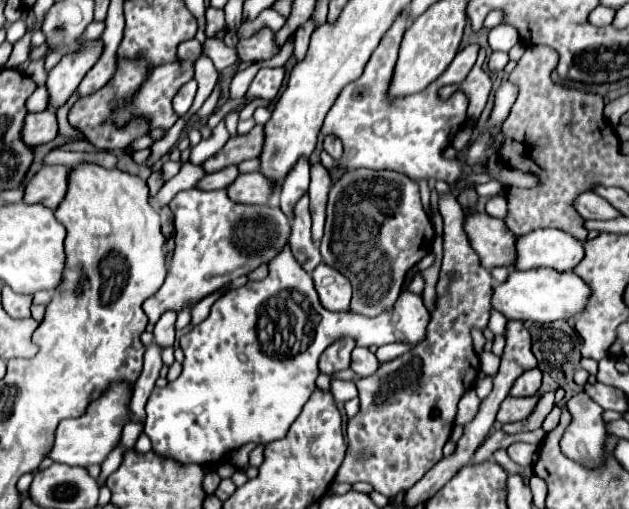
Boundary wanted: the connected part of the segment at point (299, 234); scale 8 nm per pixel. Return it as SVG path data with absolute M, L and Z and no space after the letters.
M308 193L300 197L294 207L292 217L292 235L290 235L290 251L294 259L302 265L304 271L312 271L320 261L320 249L310 237L310 211L308 211Z

